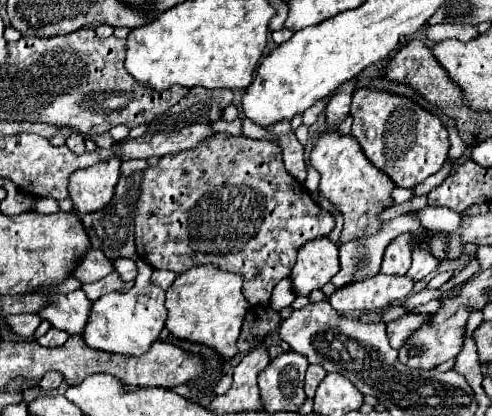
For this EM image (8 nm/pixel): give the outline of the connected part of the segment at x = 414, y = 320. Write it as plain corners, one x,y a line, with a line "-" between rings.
408,313
400,319
394,319
394,321
388,321
386,323
386,333
388,333
388,339
390,339
390,345
394,349
400,349
402,343
426,321
428,317
426,315
414,315
414,313

